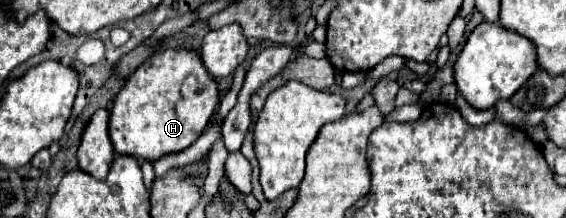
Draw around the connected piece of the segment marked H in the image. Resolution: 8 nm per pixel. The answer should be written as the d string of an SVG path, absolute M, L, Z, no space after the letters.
M166 48L156 52L128 76L114 98L108 122L112 146L118 154L132 154L134 158L150 162L180 152L198 140L218 102L218 86L214 78L208 78L204 66L200 66L198 52L184 48Z

